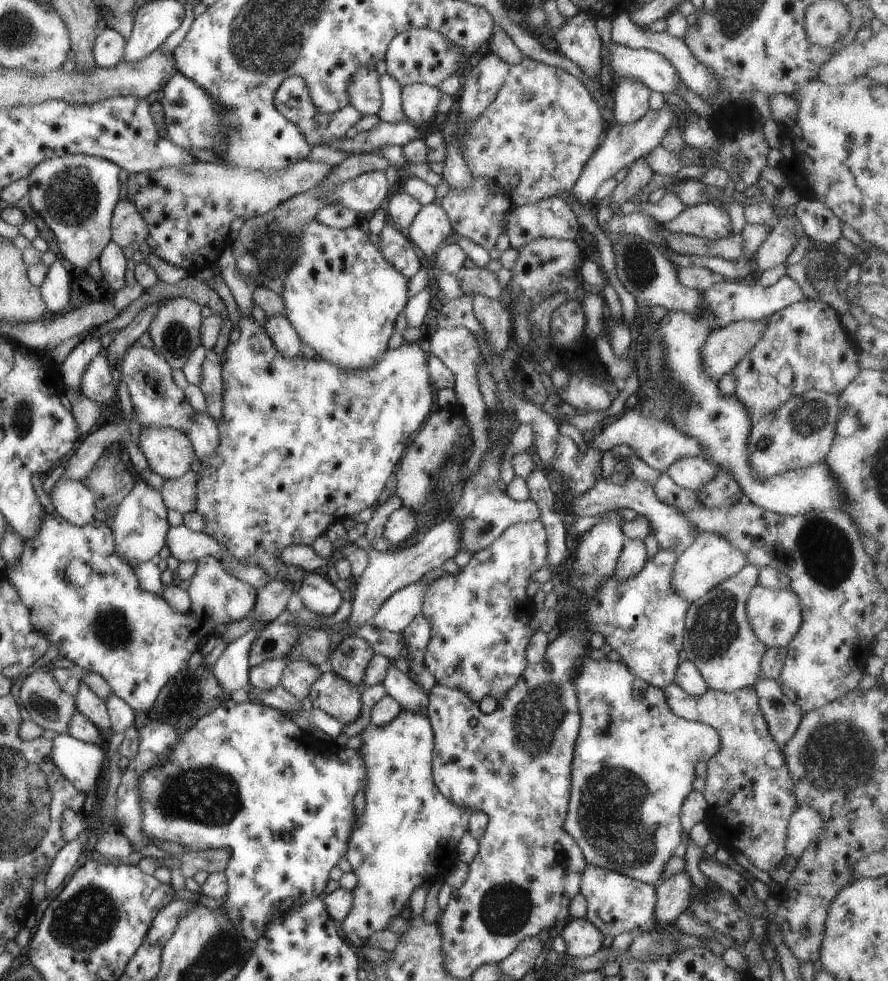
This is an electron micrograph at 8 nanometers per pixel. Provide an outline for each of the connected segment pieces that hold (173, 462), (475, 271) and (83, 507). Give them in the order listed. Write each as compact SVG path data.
M142 426L137 445L146 456L149 468L164 479L182 476L196 458L190 439L184 432L173 428Z
M462 267L455 272L454 276L462 292L466 294L484 295L489 299L498 299L503 290L496 274L486 268Z
M81 480L57 481L50 498L55 512L76 526L88 524L97 511L94 493Z

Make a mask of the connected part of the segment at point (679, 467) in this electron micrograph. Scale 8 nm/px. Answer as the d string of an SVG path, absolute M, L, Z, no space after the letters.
M704 457L685 458L670 465L667 475L682 488L699 491L718 472L719 466Z

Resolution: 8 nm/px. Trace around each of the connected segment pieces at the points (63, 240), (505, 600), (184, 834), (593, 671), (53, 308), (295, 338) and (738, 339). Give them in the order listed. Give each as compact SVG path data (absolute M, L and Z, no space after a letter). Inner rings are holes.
M63 154L39 162L30 175L30 204L55 234L64 258L75 268L87 270L104 247L112 241L111 218L120 198L118 174L122 169L112 161L83 155Z
M540 520L512 523L496 540L492 541L492 544L489 544L482 550L476 551L470 562L468 562L466 566L460 568L458 574L444 572L431 585L427 586L421 614L431 621L432 636L428 641L423 662L426 670L434 676L438 685L463 690L474 702L480 703L485 696L493 696L498 700L500 697L504 696L505 692L508 692L509 688L512 688L514 683L517 682L522 671L528 666L527 646L530 637L535 633L535 630L530 626L530 623L531 617L536 611L537 602L528 597L526 587L531 580L530 576L532 576L536 570L548 566L547 550L547 532Z
M231 698L226 699L218 708L210 711L204 718L200 718L188 732L185 732L159 765L148 769L141 776L139 799L142 809L142 832L148 837L150 845L154 845L156 842L158 844L174 842L178 846L183 846L188 852L204 849L227 850L230 855L224 871L229 887L227 888L227 896L223 899L222 908L225 909L225 915L228 915L231 921L237 924L241 935L251 941L257 941L265 933L265 927L276 916L276 913L284 912L293 904L311 901L324 892L329 880L328 873L338 864L338 860L345 856L347 851L348 841L357 821L352 803L358 790L364 791L366 788L366 771L365 760L358 749L343 747L334 739L330 741L318 739L312 732L300 728L285 711L279 711L274 707L254 701L235 703Z
M590 656L580 659L572 680L577 688L581 725L575 742L574 760L571 774L571 797L564 826L566 832L574 837L584 853L587 864L604 867L608 870L625 874L633 879L653 884L655 888L664 880L663 872L667 860L674 856L673 850L682 842L683 826L681 823L681 806L687 794L692 790L692 782L696 776L694 768L698 762L708 762L720 748L721 738L718 731L710 725L689 721L676 716L667 703L663 689L656 688L646 681L634 676L622 661L594 661ZM634 690L642 690L642 700L636 702L632 697Z
M59 259L48 266L44 281L39 286L48 311L62 313L66 308L70 300L70 276Z
M285 313L266 316L265 329L272 339L275 349L286 358L294 358L302 354L300 337Z
M767 318L734 321L714 331L700 351L705 373L711 379L719 381L724 374L731 372L764 336L768 328Z

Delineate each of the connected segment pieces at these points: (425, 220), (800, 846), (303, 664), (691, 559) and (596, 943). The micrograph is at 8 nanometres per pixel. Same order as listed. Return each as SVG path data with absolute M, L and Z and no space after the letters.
M434 201L422 204L420 212L408 227L408 237L422 250L426 258L438 252L440 244L453 232L447 212Z
M798 807L792 813L787 826L785 847L787 855L781 862L787 872L791 872L797 865L797 859L808 845L816 844L822 831L822 819L819 812L810 807Z
M288 659L284 667L280 684L292 696L307 702L311 686L322 674L318 665L305 661L304 659Z
M703 532L683 552L677 556L671 574L671 589L689 603L693 603L704 596L711 588L723 583L729 576L735 575L748 559L740 549L734 548L726 537L718 533Z
M572 918L562 930L569 956L586 958L602 947L603 934L588 919Z

